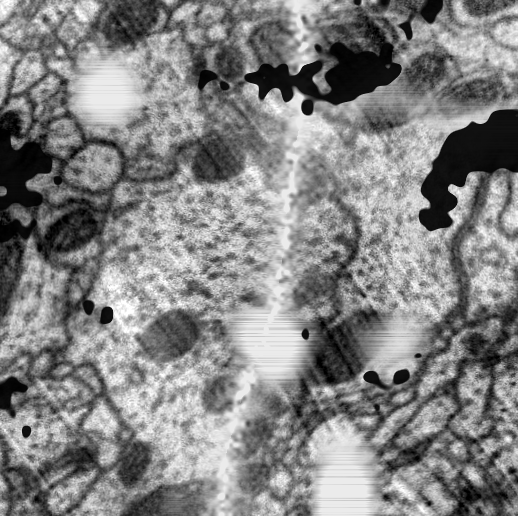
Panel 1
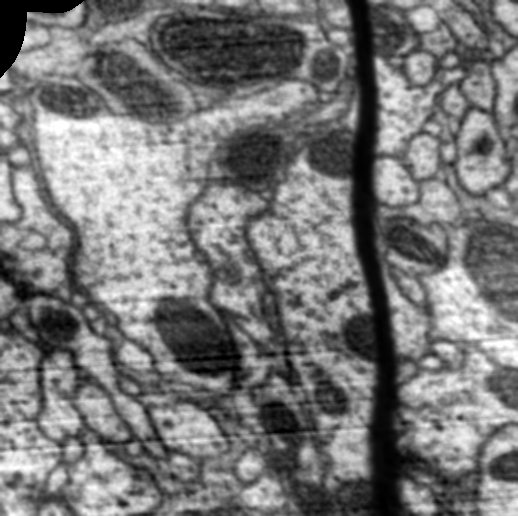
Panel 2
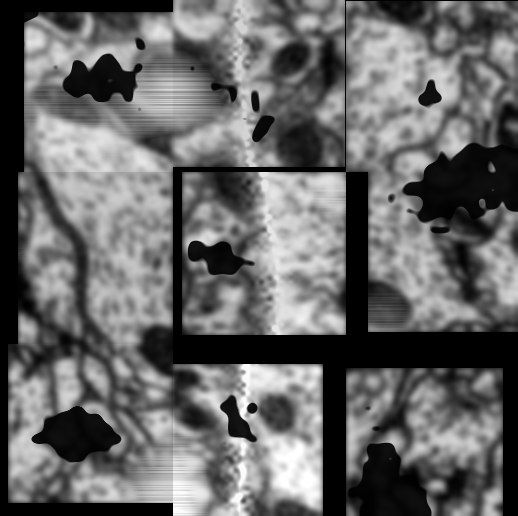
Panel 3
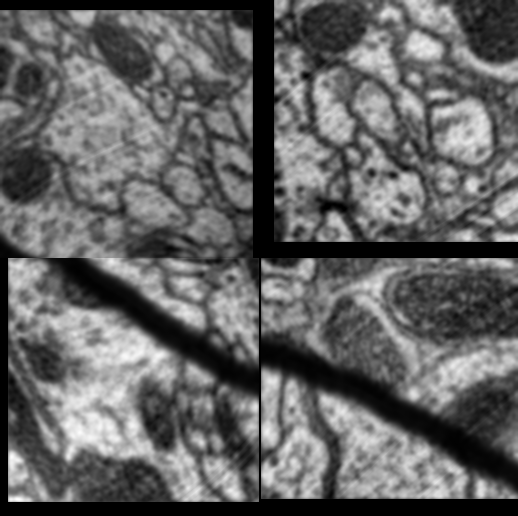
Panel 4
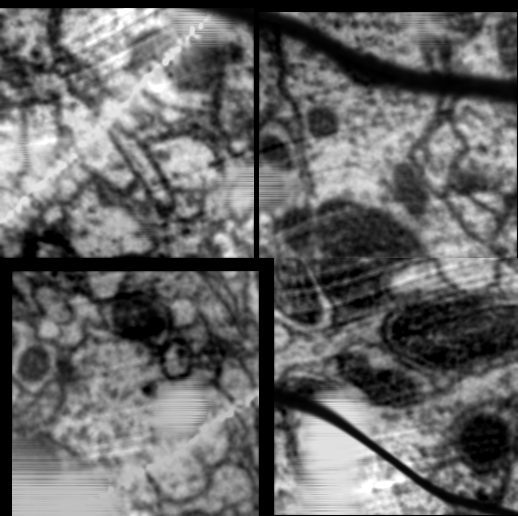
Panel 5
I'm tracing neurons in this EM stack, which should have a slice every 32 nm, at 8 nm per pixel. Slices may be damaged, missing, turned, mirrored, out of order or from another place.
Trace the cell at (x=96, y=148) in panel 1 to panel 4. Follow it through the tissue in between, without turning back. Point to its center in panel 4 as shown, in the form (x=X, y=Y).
(x=146, y=202)

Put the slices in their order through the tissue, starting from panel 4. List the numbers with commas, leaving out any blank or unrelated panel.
4, 2, 1, 5, 3

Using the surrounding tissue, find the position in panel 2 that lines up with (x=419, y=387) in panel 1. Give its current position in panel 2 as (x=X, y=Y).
(x=113, y=377)

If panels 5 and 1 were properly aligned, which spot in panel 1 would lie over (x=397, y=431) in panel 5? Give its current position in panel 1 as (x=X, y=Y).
(x=379, y=161)

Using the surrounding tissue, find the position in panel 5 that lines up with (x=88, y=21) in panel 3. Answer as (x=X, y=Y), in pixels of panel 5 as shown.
(x=329, y=311)

